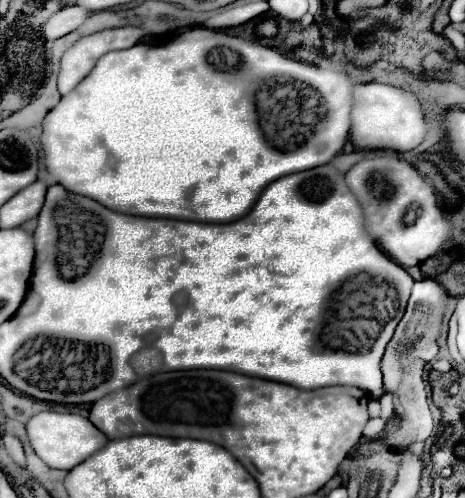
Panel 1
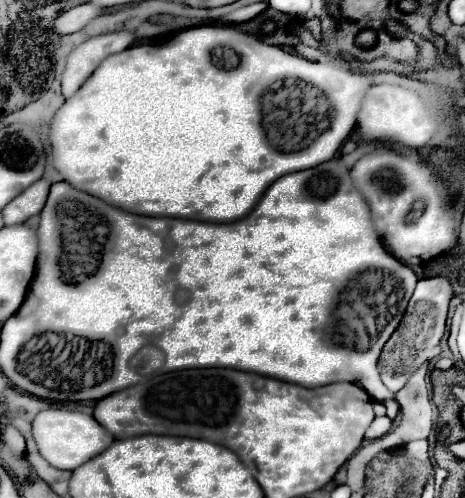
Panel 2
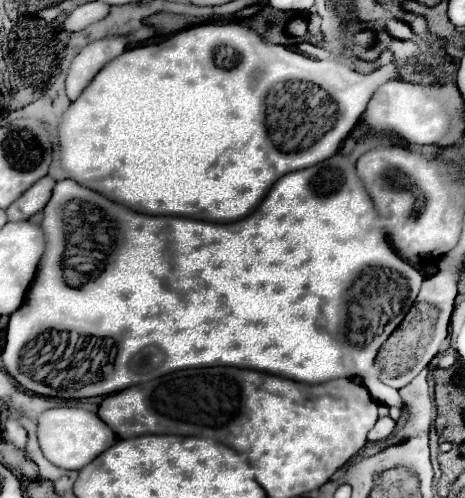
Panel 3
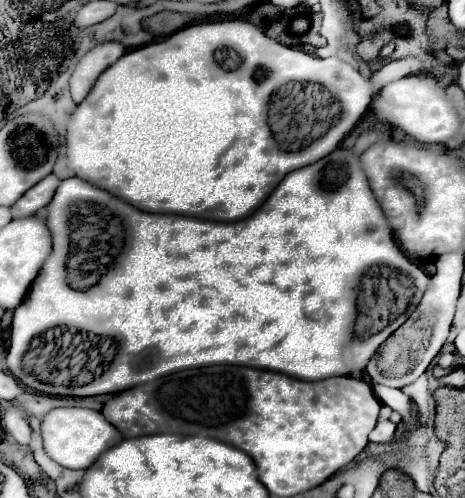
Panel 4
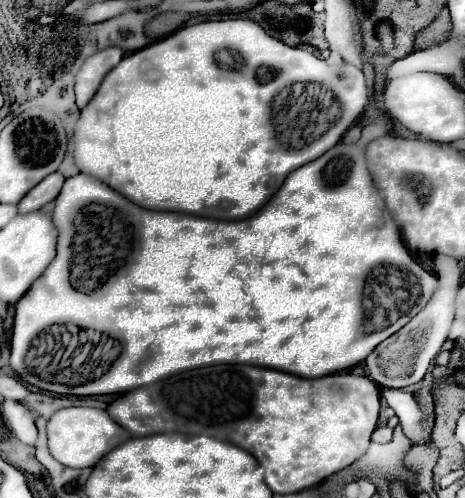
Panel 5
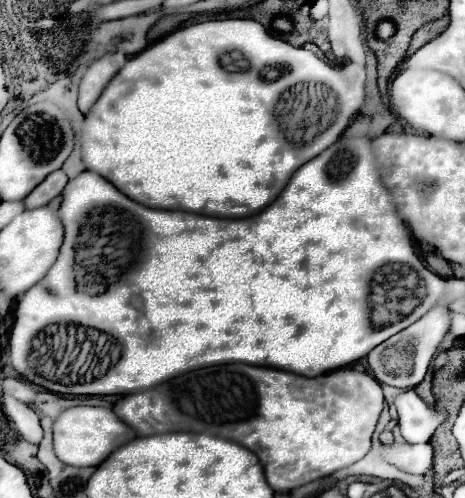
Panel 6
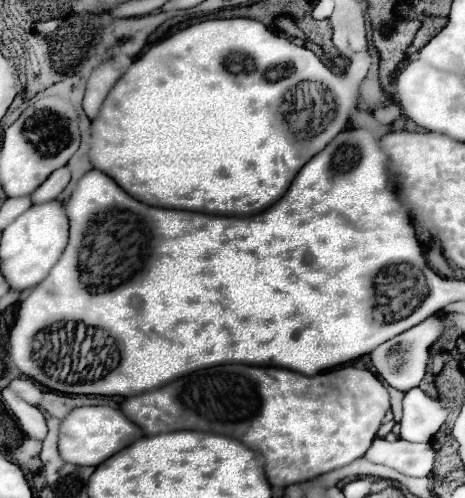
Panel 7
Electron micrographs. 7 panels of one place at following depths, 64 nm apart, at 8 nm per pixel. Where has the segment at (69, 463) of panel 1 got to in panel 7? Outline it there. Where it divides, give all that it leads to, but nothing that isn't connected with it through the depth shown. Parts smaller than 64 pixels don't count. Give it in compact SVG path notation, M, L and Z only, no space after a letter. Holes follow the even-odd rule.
M82 406L74 408L68 416L60 422L60 434L58 434L58 452L64 462L76 464L76 466L98 466L108 456L116 454L120 448L128 446L132 440L140 438L142 430L130 422L118 408L110 406Z

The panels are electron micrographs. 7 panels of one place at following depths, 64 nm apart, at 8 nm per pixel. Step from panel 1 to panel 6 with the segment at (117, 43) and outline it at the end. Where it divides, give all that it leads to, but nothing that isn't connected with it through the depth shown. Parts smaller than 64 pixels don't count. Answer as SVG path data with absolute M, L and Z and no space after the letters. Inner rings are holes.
M110 52L110 54L104 54L102 58L94 60L88 66L88 70L82 76L80 88L78 88L78 108L80 108L80 112L86 114L92 108L92 104L102 94L104 86L124 66L124 62L126 62L126 56L122 52Z

